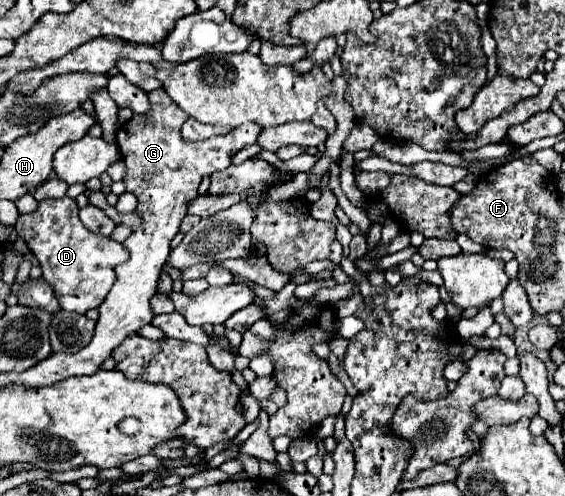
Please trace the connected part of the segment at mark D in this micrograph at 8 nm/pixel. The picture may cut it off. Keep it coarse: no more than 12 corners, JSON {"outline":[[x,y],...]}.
{"outline":[[70,197],[40,201],[16,231],[60,307],[100,307],[128,259],[84,229]]}

